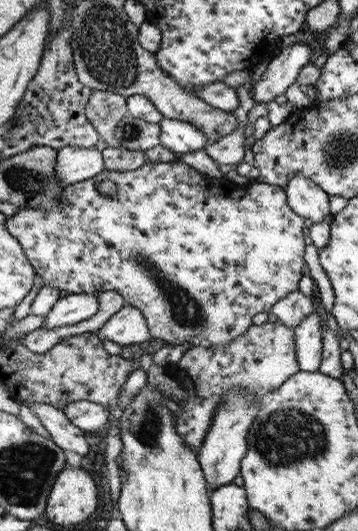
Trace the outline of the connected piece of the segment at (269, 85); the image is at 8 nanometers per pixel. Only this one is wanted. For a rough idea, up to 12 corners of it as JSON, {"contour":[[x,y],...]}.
{"contour":[[297,40],[268,64],[251,98],[271,102],[297,81],[316,45]]}

